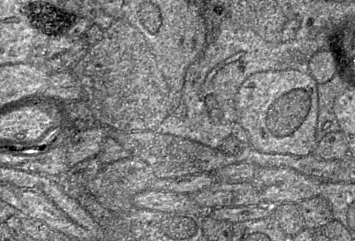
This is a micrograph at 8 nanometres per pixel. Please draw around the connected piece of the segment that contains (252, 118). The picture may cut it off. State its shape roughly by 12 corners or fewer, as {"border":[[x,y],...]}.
{"border":[[305,67],[256,72],[238,88],[252,149],[307,156],[317,82]]}

